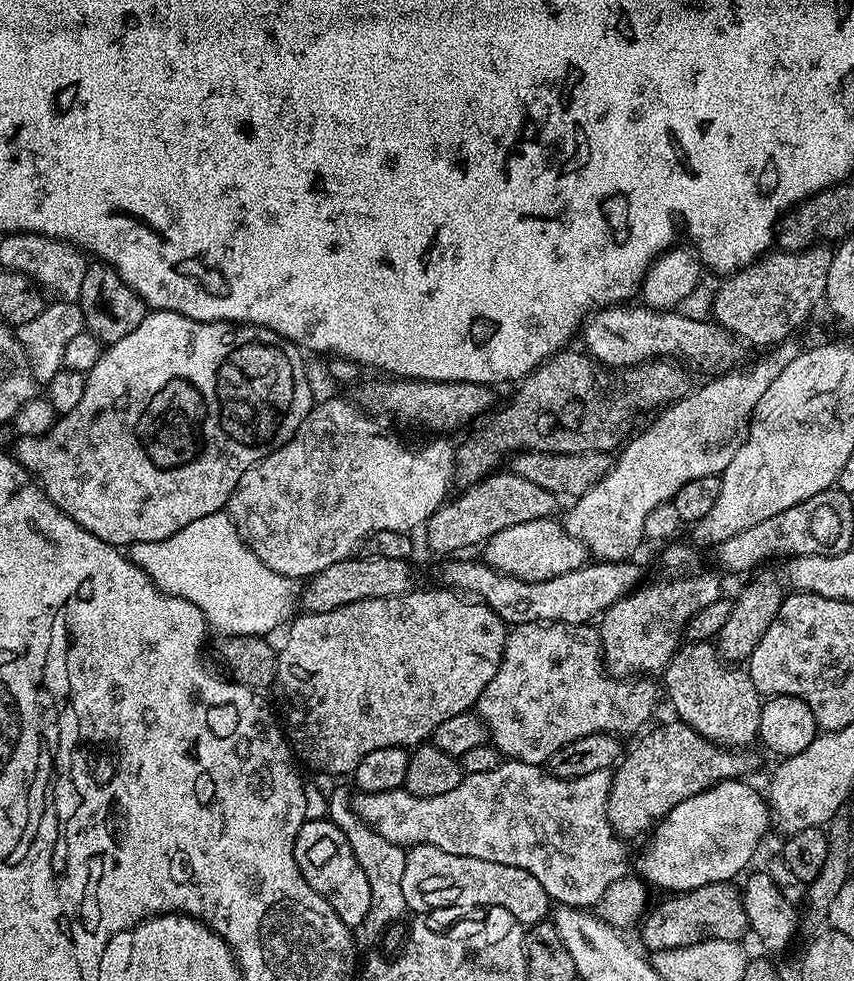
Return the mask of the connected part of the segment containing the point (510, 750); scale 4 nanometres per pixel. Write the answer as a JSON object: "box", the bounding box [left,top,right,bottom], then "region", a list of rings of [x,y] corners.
{"box":[474,620,656,766],"region":[[[541,620],[538,622],[526,622],[525,624],[515,625],[515,627],[509,631],[508,644],[504,648],[504,660],[500,664],[498,674],[494,674],[494,678],[490,678],[486,690],[482,690],[482,694],[476,699],[474,708],[480,719],[483,720],[485,726],[488,727],[491,743],[495,744],[496,749],[500,751],[501,757],[510,760],[521,760],[527,764],[539,764],[544,766],[547,765],[550,754],[554,754],[554,750],[562,750],[562,746],[566,746],[578,738],[586,738],[586,734],[611,732],[627,738],[631,732],[637,731],[636,733],[639,733],[641,729],[649,723],[647,720],[651,718],[652,711],[656,708],[656,688],[648,680],[651,679],[621,678],[609,674],[604,667],[604,661],[600,651],[600,633],[591,623],[563,624],[562,622],[542,622]]]}

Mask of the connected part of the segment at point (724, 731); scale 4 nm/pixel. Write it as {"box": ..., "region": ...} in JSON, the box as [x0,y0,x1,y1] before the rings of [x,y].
{"box":[662,642,762,750],"region":[[[688,642],[676,649],[662,679],[668,687],[675,719],[681,720],[710,742],[733,750],[756,744],[760,735],[762,697],[747,671],[720,655],[712,642]]]}

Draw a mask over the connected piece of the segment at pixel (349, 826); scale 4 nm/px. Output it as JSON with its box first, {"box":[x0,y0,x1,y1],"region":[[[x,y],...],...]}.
{"box":[327,788,408,944],"region":[[[336,788],[330,792],[327,819],[346,834],[346,842],[350,842],[354,858],[366,872],[366,882],[370,884],[370,908],[358,929],[358,936],[361,941],[364,939],[366,943],[372,944],[379,938],[383,928],[390,927],[395,920],[402,919],[408,912],[406,897],[402,894],[402,874],[406,871],[405,849],[382,838],[382,834],[378,834],[365,820],[358,818],[352,808],[350,792],[344,788]]]}

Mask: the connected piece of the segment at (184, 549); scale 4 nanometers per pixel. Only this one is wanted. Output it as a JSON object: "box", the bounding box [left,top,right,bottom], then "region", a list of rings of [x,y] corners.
{"box":[130,511,298,637],"region":[[[227,511],[206,514],[206,518],[198,518],[198,522],[190,522],[178,534],[166,538],[162,542],[138,542],[131,545],[130,558],[152,579],[166,594],[186,598],[186,602],[194,602],[198,610],[202,610],[204,620],[209,629],[225,636],[263,636],[267,637],[276,627],[287,625],[293,619],[291,604],[298,600],[298,588],[295,588],[293,577],[283,576],[258,558],[254,550],[250,550],[244,539],[238,534],[231,516]]]}

